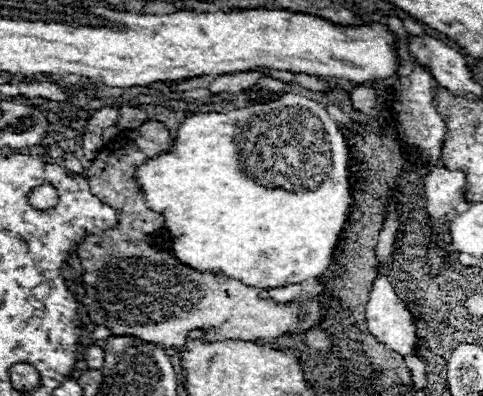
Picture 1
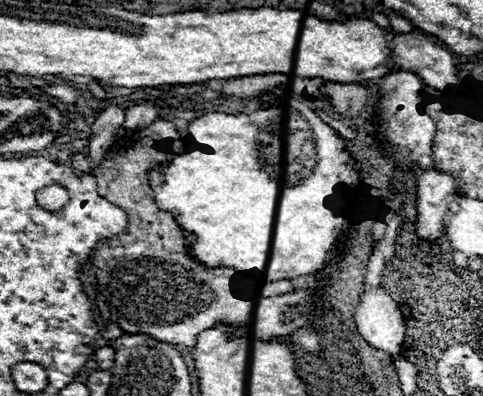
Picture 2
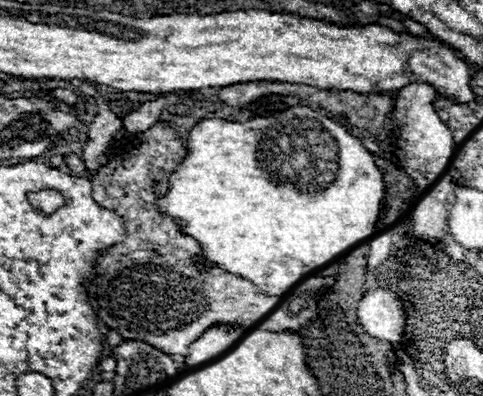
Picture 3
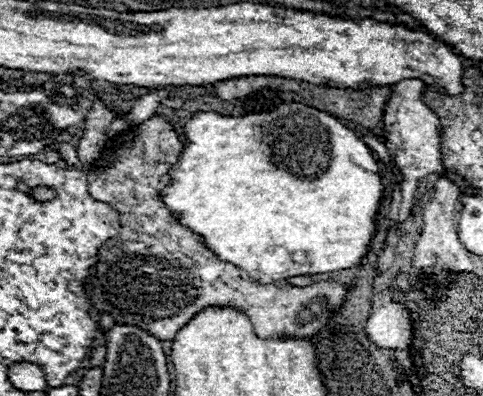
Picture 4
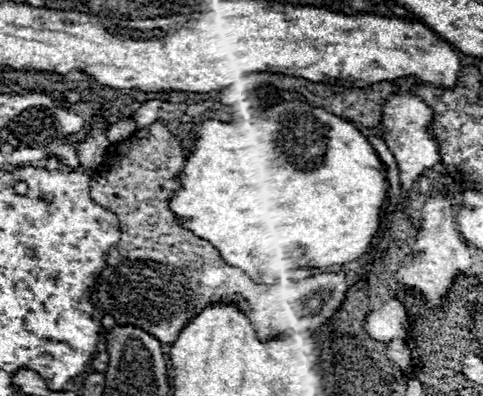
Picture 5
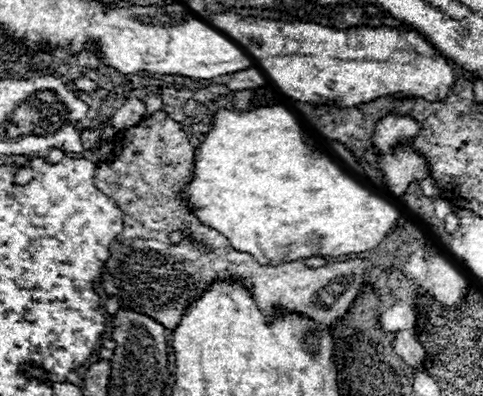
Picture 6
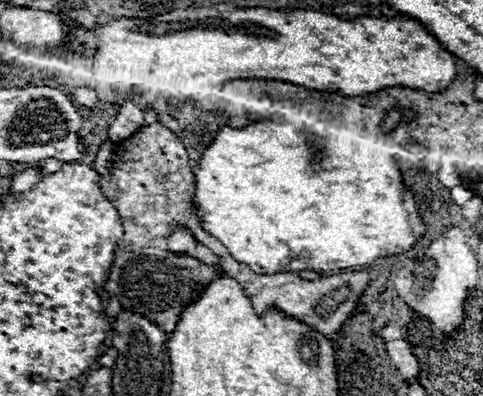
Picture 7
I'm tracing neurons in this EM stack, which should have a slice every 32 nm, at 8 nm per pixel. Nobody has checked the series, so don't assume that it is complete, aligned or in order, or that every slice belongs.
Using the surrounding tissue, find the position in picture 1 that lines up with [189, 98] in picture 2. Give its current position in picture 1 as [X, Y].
[180, 97]

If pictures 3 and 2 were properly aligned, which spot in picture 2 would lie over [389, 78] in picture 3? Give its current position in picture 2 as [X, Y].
[372, 69]

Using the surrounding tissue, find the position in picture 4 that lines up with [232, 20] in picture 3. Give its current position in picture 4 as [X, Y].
[227, 14]

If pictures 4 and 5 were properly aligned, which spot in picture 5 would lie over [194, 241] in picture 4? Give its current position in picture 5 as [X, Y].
[196, 246]

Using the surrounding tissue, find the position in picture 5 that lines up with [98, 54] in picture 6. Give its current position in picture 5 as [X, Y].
[90, 70]

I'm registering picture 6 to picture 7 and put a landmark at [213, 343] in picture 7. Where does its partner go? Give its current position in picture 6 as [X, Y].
[214, 334]

